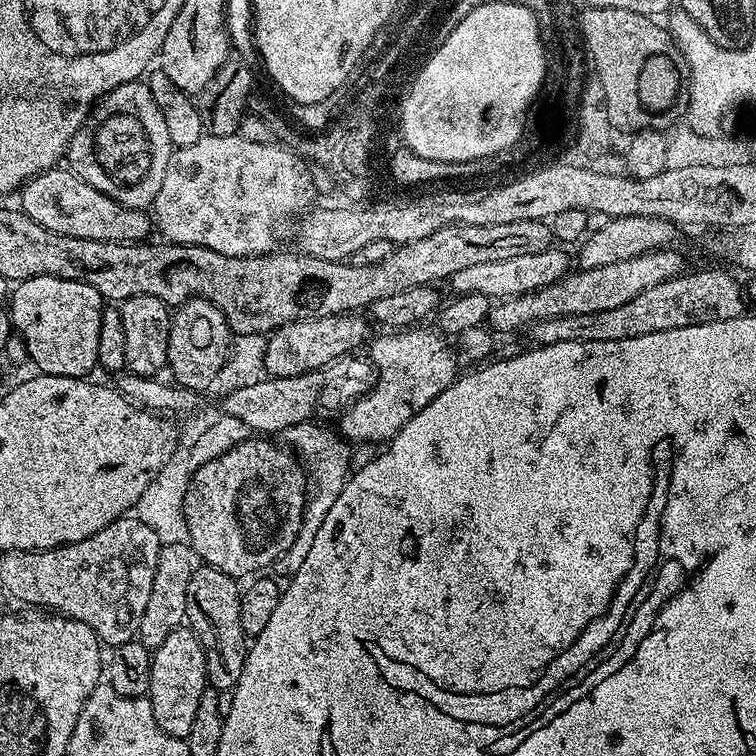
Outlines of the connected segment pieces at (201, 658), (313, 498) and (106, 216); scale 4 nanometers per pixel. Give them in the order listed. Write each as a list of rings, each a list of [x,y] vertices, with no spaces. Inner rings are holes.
[[[188,626],[176,628],[168,635],[166,642],[162,642],[162,646],[158,646],[152,652],[147,698],[152,703],[158,726],[162,726],[166,734],[181,738],[190,734],[203,690],[209,687],[207,661],[202,642]]]
[[[316,422],[292,425],[282,433],[283,443],[298,453],[310,481],[310,495],[304,506],[304,523],[300,525],[294,546],[290,546],[290,550],[278,561],[278,568],[285,572],[285,577],[292,577],[302,566],[302,562],[306,562],[306,554],[310,554],[310,546],[314,546],[314,534],[318,534],[318,526],[322,526],[326,514],[330,514],[330,506],[338,502],[338,494],[342,494],[344,483],[348,481],[348,463],[352,460],[352,452],[348,448],[351,447],[343,435],[335,435],[331,436],[326,429],[319,428]]]
[[[64,166],[51,168],[35,176],[19,189],[19,196],[20,211],[34,218],[38,226],[46,226],[46,230],[54,230],[54,234],[66,234],[70,238],[134,244],[147,241],[148,231],[151,233],[154,228],[153,217],[145,209],[127,208],[114,202],[114,198],[94,190],[90,182]]]

